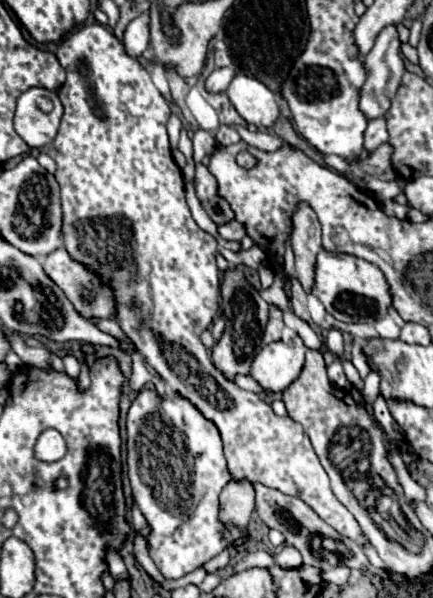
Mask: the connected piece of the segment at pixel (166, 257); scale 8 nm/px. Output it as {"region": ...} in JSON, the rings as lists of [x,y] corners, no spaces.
{"region":[[[98,22],[86,24],[80,30],[68,34],[60,48],[56,50],[56,58],[66,70],[66,82],[58,90],[58,96],[64,106],[64,116],[54,138],[54,146],[50,146],[50,156],[56,160],[56,180],[62,188],[62,208],[64,208],[64,232],[66,232],[66,250],[74,260],[82,260],[84,264],[92,264],[96,256],[88,254],[80,248],[80,240],[74,238],[74,226],[78,221],[96,221],[100,219],[128,219],[132,222],[130,229],[131,257],[127,262],[117,266],[111,262],[100,260],[100,272],[104,282],[114,290],[118,302],[118,322],[122,330],[130,336],[130,340],[138,346],[140,354],[146,362],[166,380],[166,384],[192,402],[196,410],[218,428],[224,454],[228,460],[228,468],[234,480],[246,478],[252,484],[260,482],[264,486],[276,488],[284,494],[296,496],[304,500],[324,522],[328,522],[342,536],[348,536],[358,546],[366,546],[368,538],[360,530],[356,518],[350,510],[330,492],[328,476],[304,432],[304,428],[292,418],[276,416],[272,406],[262,400],[262,396],[254,392],[246,392],[238,388],[234,382],[226,380],[210,362],[208,352],[204,352],[204,344],[200,334],[206,326],[212,324],[214,316],[220,312],[218,296],[220,296],[220,272],[216,266],[218,242],[212,234],[204,232],[192,218],[190,208],[184,200],[184,180],[178,164],[172,158],[166,124],[170,118],[170,108],[158,88],[152,84],[148,70],[132,56],[126,54],[122,42]]]}

